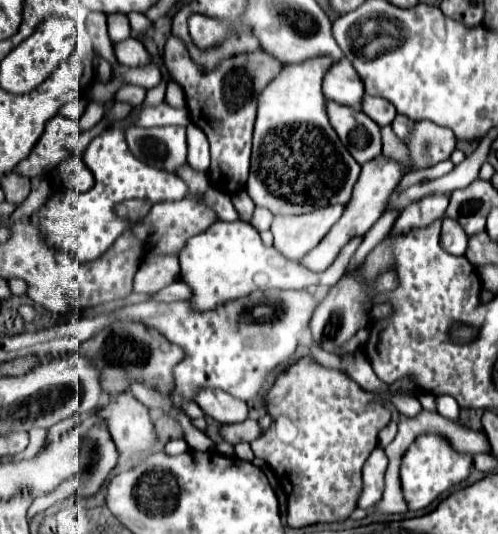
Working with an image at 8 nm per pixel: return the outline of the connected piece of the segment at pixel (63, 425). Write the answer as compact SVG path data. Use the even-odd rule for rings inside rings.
M75 414L75 416L71 416L71 418L67 418L67 420L61 420L61 422L59 422L59 424L55 424L53 428L49 428L49 436L47 436L45 444L43 444L43 450L45 450L45 448L49 448L49 444L51 444L51 442L59 440L59 438L61 438L61 436L65 436L69 430L73 430L79 422L81 422L81 420L79 420L79 414Z

